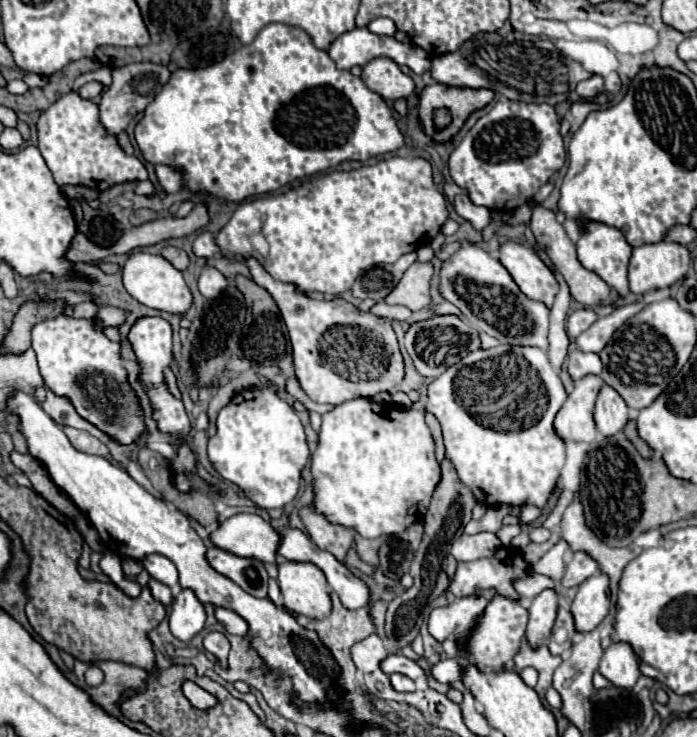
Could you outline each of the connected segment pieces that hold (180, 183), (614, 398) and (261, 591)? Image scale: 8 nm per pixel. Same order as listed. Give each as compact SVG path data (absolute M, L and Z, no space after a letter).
M158 165L156 175L166 193L178 193L184 189L184 173L180 169L174 169L170 165Z
M604 385L600 389L596 411L594 411L594 421L596 421L598 431L606 437L620 433L624 425L628 423L628 407L622 401L622 397L614 389L610 389L610 385Z
M218 547L208 549L208 563L224 577L232 579L246 593L254 597L266 597L268 593L268 573L264 565L256 559L244 559Z

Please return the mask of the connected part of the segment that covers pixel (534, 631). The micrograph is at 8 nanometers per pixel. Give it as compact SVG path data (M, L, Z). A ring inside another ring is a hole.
M544 589L532 599L528 607L530 621L528 621L528 631L526 631L532 647L538 647L550 635L556 613L558 613L558 603L560 603L560 595L554 589Z

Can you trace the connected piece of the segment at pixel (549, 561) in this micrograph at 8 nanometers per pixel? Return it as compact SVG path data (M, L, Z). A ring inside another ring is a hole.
M560 539L532 569L536 573L542 573L542 575L548 575L552 579L560 579L564 575L564 561L562 561L562 555L564 551L568 549L568 543L564 539Z

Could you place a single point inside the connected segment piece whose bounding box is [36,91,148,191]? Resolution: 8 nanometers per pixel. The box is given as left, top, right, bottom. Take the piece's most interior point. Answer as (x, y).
(78, 151)

